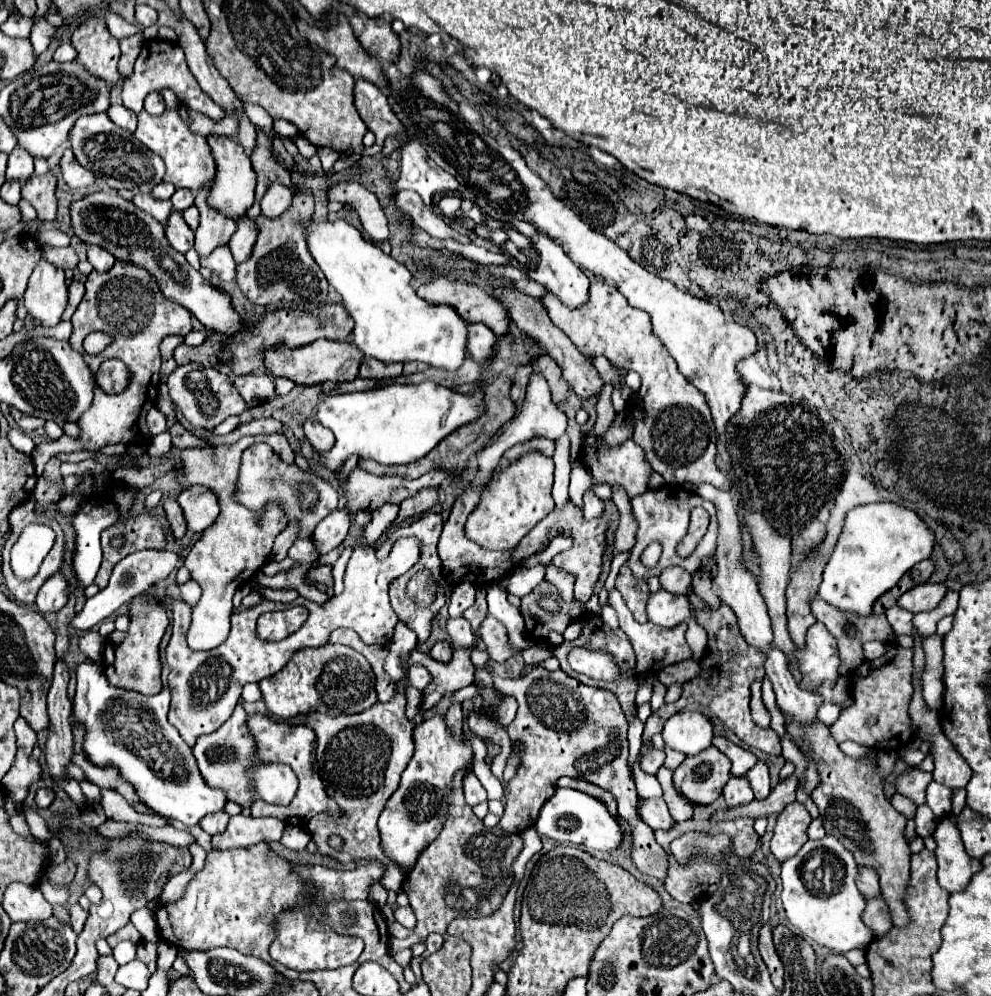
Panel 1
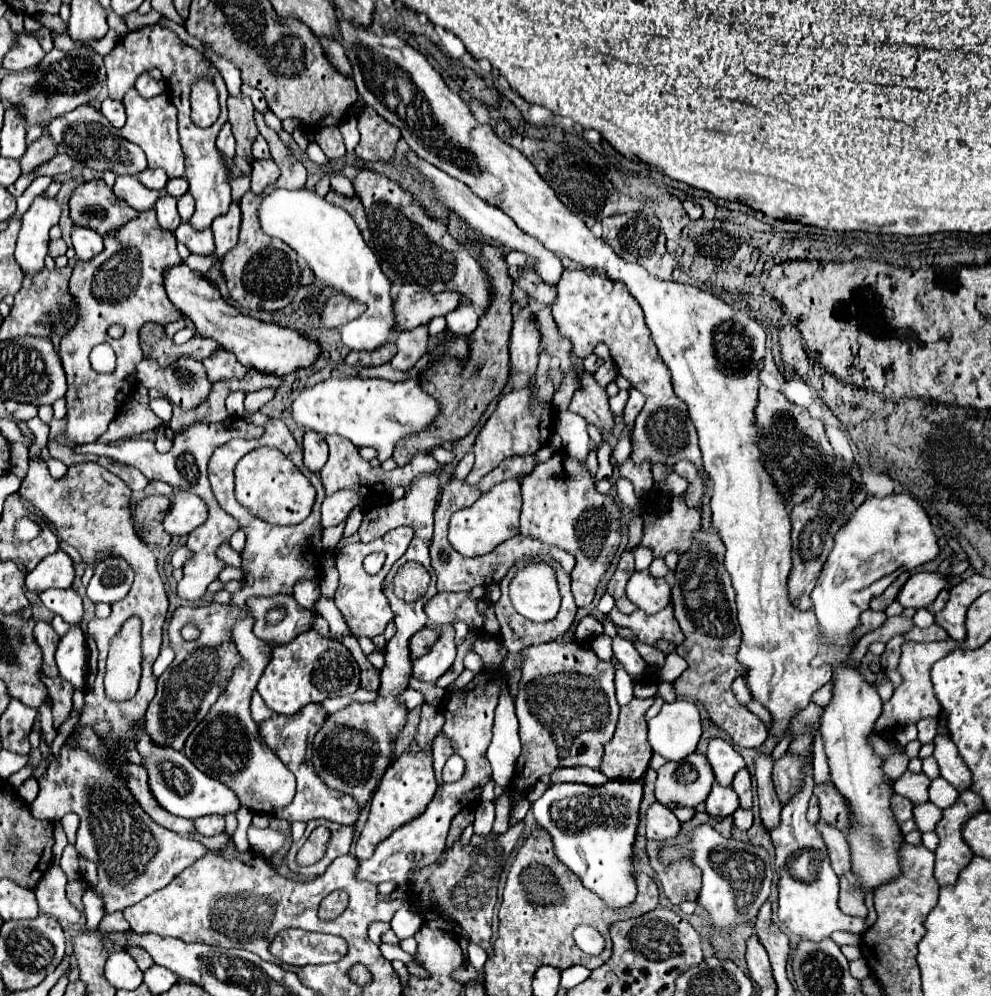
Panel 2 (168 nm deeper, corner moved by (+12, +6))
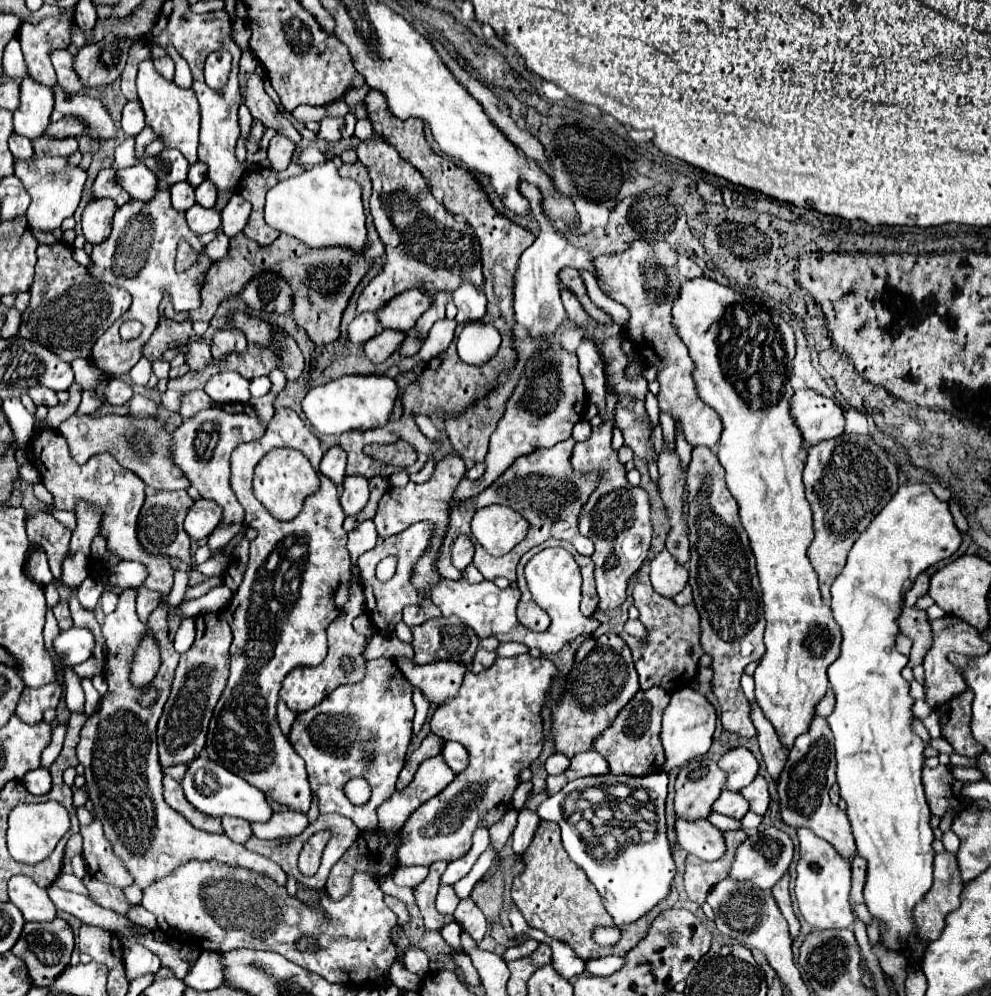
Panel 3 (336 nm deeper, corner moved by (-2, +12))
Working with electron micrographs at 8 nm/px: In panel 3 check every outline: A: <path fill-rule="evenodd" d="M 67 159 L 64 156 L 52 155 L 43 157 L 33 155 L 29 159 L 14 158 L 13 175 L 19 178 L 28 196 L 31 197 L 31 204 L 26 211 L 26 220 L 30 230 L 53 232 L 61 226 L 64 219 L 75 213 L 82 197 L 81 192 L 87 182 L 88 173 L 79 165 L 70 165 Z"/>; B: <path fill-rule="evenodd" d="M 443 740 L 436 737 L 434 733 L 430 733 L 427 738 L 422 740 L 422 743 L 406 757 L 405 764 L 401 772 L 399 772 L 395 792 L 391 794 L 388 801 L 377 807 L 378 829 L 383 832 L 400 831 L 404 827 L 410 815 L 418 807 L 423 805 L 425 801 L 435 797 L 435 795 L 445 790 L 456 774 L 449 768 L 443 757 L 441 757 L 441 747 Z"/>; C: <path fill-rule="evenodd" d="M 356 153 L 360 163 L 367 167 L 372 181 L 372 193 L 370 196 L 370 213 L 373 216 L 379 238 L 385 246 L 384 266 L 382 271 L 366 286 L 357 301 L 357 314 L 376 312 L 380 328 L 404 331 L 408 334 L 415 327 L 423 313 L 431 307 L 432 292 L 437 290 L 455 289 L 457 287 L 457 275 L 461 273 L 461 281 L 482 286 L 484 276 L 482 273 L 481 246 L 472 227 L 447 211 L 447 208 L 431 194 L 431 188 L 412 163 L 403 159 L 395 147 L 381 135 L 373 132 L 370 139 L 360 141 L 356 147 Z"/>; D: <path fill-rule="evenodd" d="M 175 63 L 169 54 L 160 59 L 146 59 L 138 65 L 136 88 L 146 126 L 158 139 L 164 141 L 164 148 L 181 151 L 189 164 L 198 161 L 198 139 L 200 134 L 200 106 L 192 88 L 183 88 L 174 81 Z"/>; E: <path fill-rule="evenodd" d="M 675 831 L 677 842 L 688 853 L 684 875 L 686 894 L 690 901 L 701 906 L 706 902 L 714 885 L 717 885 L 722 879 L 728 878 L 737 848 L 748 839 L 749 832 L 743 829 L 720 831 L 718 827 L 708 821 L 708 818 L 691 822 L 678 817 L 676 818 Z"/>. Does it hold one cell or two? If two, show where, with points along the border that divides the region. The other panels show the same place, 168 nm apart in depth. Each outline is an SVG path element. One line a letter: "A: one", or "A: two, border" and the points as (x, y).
A: one
B: two, border (440, 754), (427, 758), (416, 769), (410, 781), (402, 789), (396, 790)
C: two, border (431, 296), (423, 293), (418, 288), (407, 288), (388, 300), (377, 312)
D: two, border (152, 59), (154, 68), (164, 78), (173, 80)
E: two, border (724, 832), (725, 851), (718, 858), (710, 861), (694, 854), (688, 854)

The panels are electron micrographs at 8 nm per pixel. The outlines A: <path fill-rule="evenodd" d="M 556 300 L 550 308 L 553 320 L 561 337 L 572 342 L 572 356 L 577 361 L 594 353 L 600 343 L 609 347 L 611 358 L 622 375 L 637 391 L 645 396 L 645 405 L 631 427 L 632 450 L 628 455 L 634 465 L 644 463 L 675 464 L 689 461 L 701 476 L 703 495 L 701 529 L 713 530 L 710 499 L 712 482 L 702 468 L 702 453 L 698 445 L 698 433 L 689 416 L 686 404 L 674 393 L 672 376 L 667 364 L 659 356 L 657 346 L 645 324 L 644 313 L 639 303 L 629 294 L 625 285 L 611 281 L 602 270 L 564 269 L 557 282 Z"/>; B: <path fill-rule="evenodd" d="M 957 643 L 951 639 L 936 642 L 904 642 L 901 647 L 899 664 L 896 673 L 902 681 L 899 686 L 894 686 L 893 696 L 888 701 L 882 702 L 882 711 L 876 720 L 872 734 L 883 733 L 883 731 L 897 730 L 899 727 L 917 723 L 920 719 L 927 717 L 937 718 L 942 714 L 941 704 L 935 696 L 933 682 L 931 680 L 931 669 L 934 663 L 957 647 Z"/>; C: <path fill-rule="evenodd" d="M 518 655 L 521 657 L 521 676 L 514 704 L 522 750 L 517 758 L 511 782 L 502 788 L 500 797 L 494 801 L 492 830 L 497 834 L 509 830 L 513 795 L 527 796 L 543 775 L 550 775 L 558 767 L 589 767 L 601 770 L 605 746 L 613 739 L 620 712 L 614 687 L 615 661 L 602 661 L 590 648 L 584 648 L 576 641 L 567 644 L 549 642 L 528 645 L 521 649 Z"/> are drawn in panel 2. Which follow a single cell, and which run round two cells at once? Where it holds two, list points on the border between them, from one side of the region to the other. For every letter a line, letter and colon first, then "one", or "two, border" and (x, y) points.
A: one
B: one
C: one

